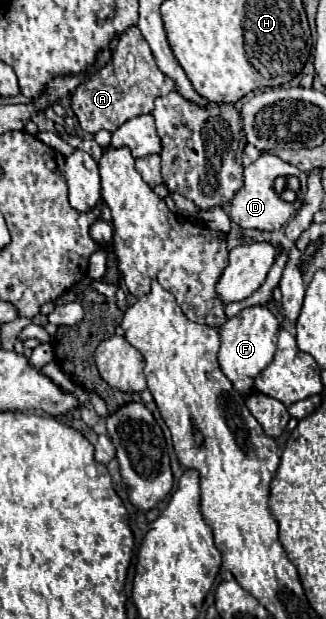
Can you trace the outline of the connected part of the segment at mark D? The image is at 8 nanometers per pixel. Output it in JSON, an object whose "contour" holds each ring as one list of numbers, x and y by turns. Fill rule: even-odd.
{"contour":[[264,152,254,164,246,166,244,168,244,188,230,202,230,220,234,220,244,230,248,230,248,228,254,228,254,230,280,230,292,218,292,214,300,208,300,198,294,204,288,204,274,192,274,180,278,176,288,176,288,174,294,174,294,176,300,178,300,184,302,184,300,194,304,194,308,174,298,170,296,166,284,162,276,154,266,154]]}

